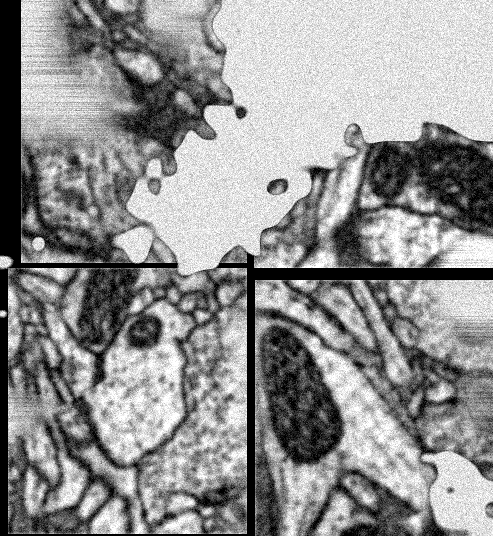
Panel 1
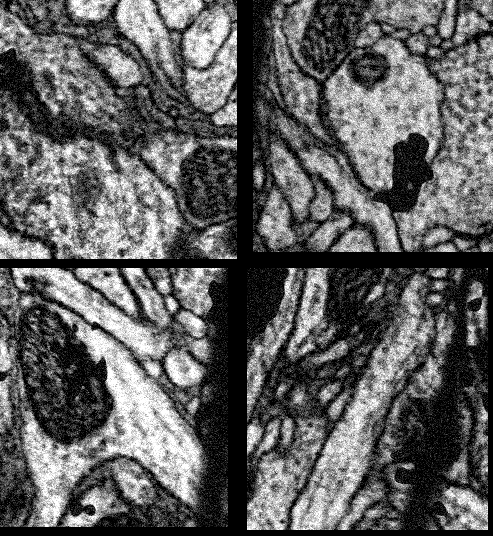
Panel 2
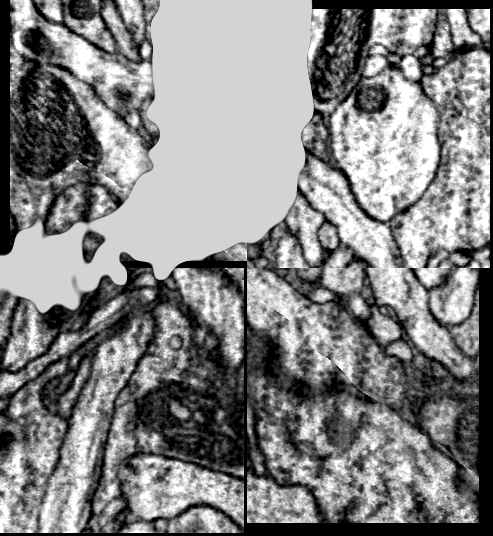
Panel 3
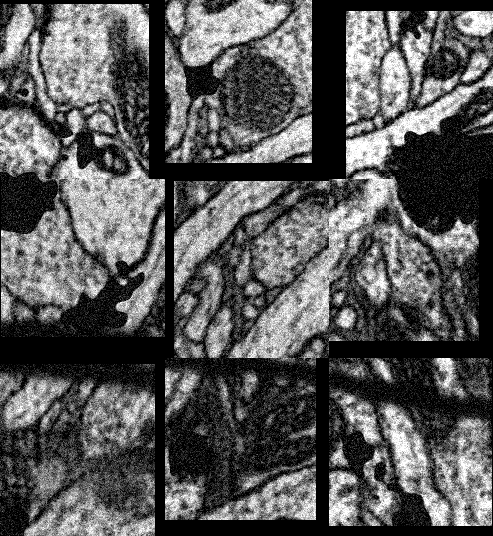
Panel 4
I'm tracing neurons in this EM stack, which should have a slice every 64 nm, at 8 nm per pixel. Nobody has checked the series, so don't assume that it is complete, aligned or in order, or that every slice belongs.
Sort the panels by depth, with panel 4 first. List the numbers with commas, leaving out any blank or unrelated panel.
4, 3, 2, 1

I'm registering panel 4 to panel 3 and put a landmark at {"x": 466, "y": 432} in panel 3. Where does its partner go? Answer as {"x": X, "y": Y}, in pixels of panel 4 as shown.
{"x": 27, "y": 480}

